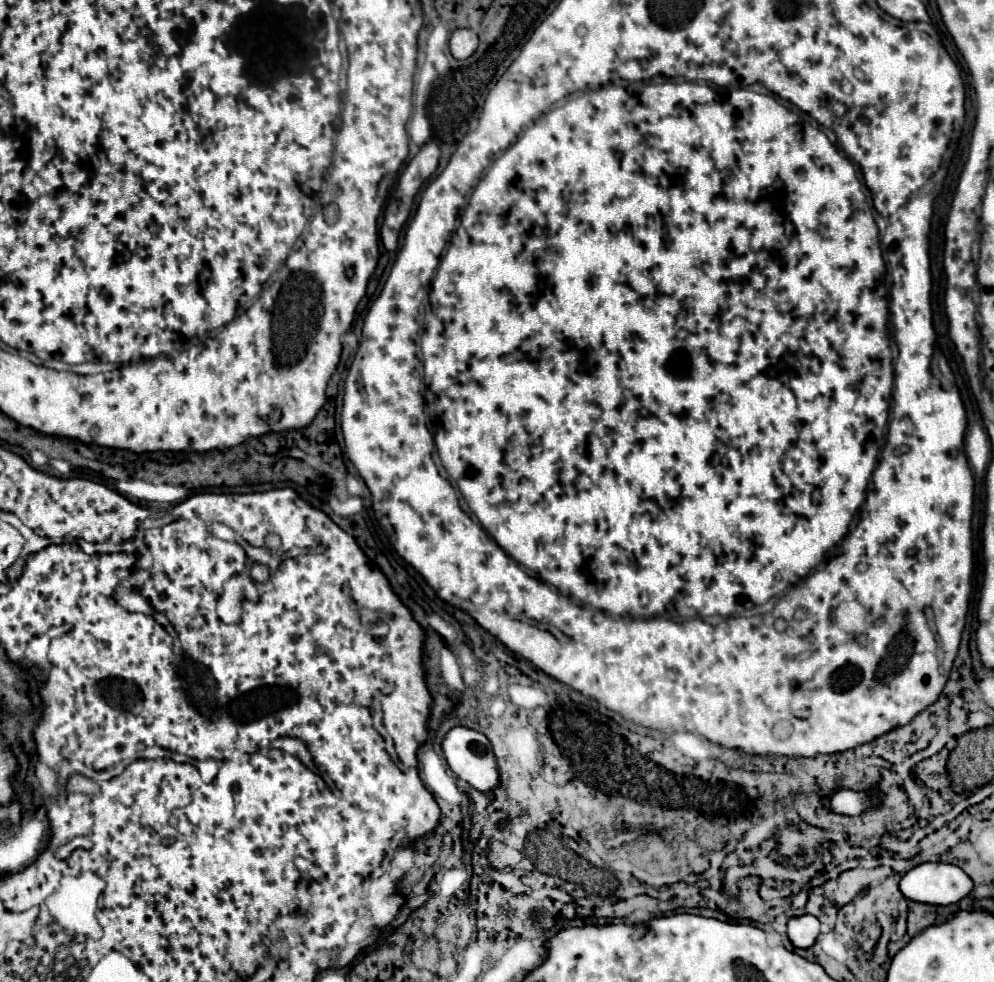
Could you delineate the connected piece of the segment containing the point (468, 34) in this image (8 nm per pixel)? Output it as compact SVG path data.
M456 29L450 37L450 51L456 59L468 59L476 47L478 47L480 39L472 29Z

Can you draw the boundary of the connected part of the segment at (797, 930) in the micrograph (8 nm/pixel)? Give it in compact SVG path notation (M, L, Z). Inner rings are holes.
M814 915L792 917L788 921L788 937L794 947L808 949L814 945L818 935L820 935L820 921Z

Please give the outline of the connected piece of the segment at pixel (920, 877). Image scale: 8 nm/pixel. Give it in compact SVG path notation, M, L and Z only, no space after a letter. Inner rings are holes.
M922 863L900 881L900 891L918 903L952 905L974 889L972 879L956 865Z

